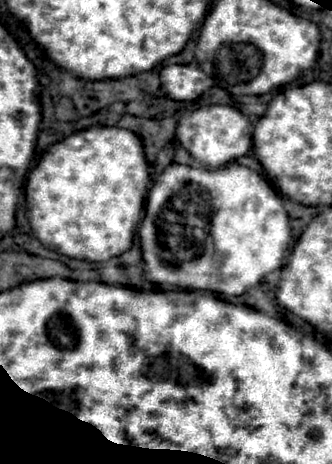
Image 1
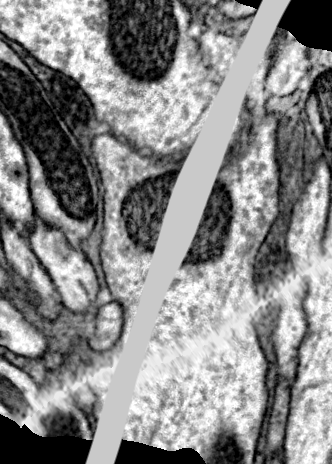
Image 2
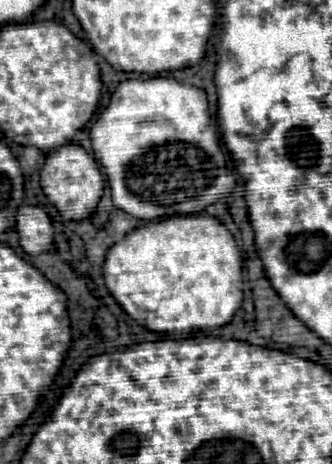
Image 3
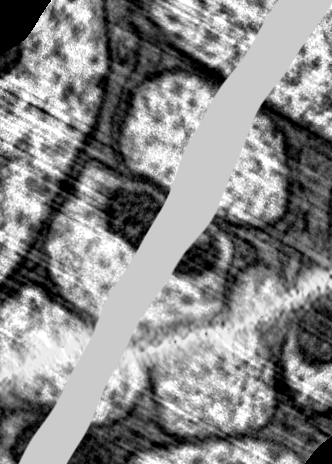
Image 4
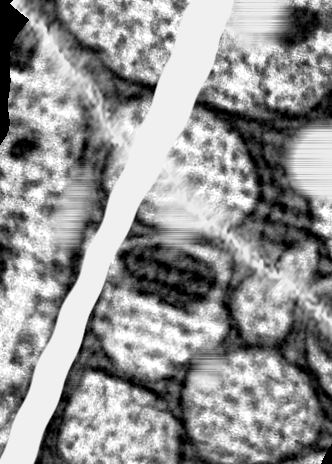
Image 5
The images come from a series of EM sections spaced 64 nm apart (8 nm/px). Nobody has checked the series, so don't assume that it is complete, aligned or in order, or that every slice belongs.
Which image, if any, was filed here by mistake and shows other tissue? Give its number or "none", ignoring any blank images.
2

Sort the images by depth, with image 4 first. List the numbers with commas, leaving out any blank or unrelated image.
4, 5, 1, 3

